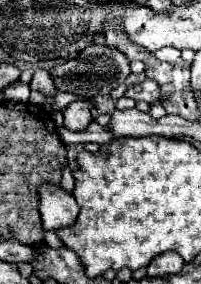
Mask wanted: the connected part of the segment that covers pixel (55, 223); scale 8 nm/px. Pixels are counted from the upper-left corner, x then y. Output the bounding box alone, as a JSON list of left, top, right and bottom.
[39,186,79,230]

